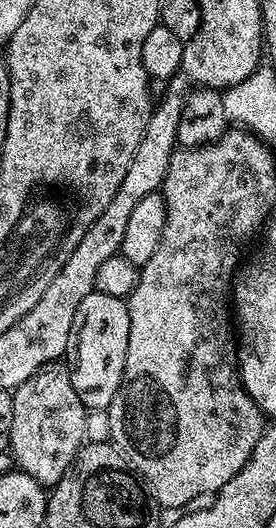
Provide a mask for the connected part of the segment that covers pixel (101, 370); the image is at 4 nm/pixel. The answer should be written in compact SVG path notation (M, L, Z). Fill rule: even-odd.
M106 290L91 291L81 300L80 308L83 312L76 311L73 314L72 329L69 330L69 340L66 342L66 354L64 356L67 368L70 370L70 382L83 405L90 407L94 404L109 406L115 397L123 380L125 352L128 350L129 338L129 312L124 299L110 297Z

